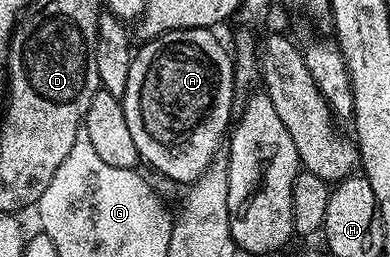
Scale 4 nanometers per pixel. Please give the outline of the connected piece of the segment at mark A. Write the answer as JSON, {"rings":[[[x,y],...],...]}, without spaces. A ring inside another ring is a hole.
{"rings":[[[181,28],[166,32],[155,40],[145,41],[142,49],[133,53],[128,70],[128,86],[120,98],[128,131],[132,133],[132,142],[136,142],[139,157],[145,163],[147,160],[160,175],[183,186],[199,180],[207,168],[215,163],[218,143],[221,140],[223,143],[235,115],[235,61],[214,35],[208,28]]]}

